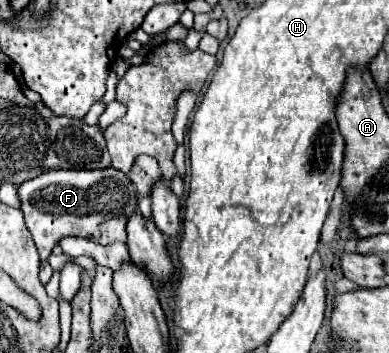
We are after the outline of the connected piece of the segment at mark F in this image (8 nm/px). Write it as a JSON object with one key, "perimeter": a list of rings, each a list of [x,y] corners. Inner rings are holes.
{"perimeter":[[[116,168],[108,170],[50,170],[32,180],[26,180],[18,186],[20,210],[24,214],[26,226],[32,232],[36,242],[40,260],[46,260],[52,248],[66,236],[90,238],[98,244],[108,245],[110,242],[126,242],[124,240],[124,220],[136,210],[136,186],[126,178],[124,172]]]}

